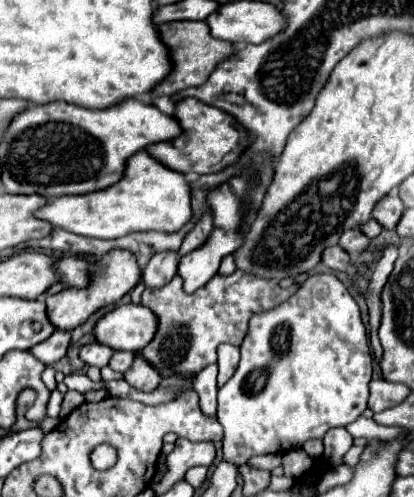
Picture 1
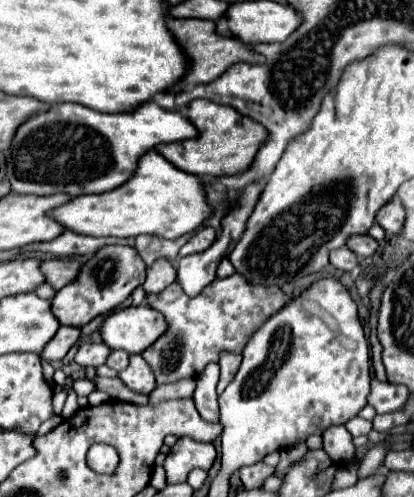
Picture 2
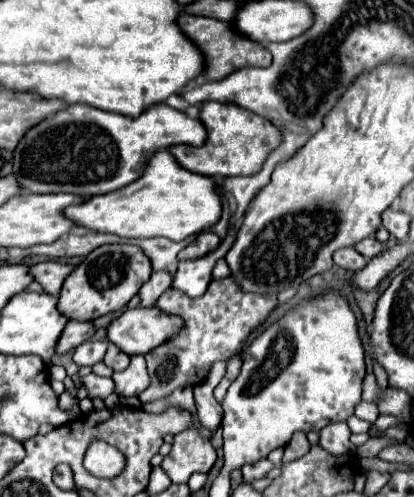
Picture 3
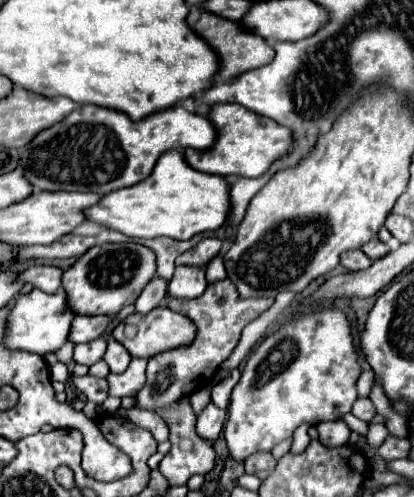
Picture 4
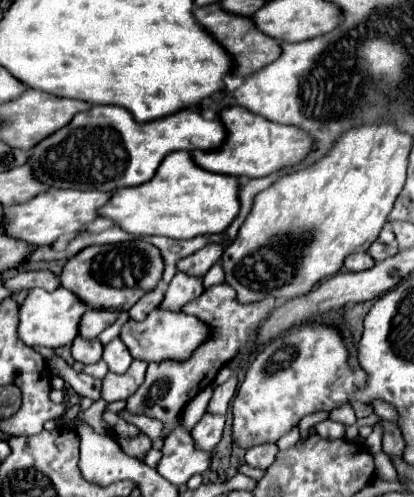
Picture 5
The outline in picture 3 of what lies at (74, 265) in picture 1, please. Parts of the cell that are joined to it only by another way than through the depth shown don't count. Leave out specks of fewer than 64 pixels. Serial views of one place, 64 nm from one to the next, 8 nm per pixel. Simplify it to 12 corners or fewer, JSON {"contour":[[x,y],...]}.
{"contour":[[56,260],[32,266],[34,280],[56,296],[72,264]]}

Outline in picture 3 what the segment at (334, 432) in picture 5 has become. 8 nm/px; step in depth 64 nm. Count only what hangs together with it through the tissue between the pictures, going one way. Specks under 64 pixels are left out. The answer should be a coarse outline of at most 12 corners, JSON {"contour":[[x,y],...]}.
{"contour":[[344,422],[322,428],[320,446],[344,456],[356,446]]}

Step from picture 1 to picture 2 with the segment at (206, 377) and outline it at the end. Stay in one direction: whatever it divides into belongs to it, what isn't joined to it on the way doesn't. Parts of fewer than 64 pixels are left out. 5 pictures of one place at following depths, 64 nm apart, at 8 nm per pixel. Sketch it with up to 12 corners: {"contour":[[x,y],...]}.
{"contour":[[218,364],[196,378],[194,402],[200,416],[218,422]]}

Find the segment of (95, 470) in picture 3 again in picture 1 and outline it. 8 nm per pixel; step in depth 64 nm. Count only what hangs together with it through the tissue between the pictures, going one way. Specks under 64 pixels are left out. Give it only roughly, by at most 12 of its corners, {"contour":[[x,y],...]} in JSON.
{"contour":[[110,444],[92,452],[92,466],[108,470],[116,464],[116,448]]}

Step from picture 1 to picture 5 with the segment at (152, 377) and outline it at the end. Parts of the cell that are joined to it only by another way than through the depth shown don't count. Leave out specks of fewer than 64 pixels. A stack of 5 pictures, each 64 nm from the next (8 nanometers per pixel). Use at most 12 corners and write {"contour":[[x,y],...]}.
{"contour":[[134,360],[124,374],[108,372],[102,398],[126,400],[144,382],[146,366]]}

